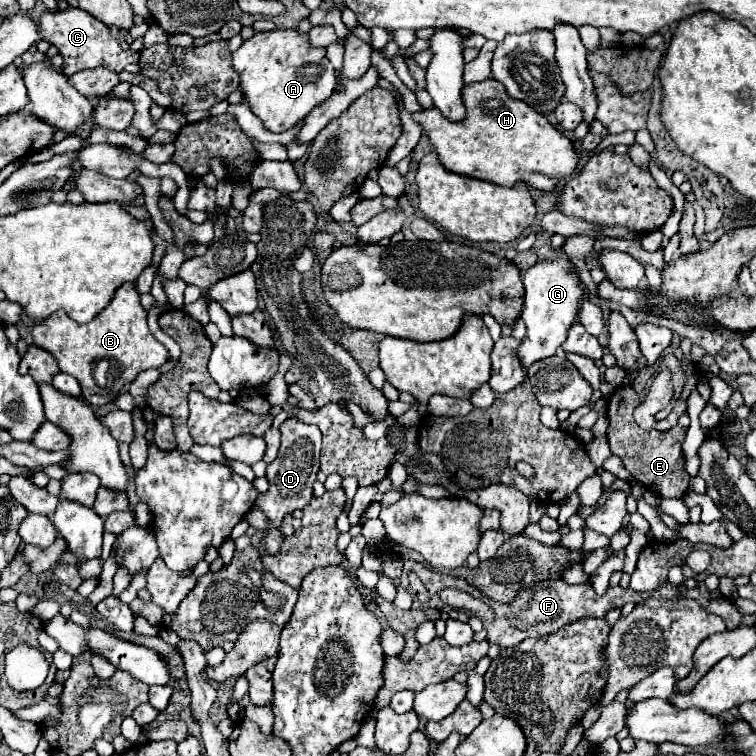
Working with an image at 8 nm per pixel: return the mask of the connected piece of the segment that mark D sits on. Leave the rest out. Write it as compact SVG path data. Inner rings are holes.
M288 418L282 426L282 444L278 450L278 456L274 462L266 468L266 478L270 482L270 488L256 498L256 506L264 512L268 518L268 528L262 530L262 546L266 554L278 554L280 546L284 542L284 534L280 532L280 522L288 508L302 508L312 498L312 484L318 474L318 458L320 458L320 440L322 434L318 426L302 424L296 418Z

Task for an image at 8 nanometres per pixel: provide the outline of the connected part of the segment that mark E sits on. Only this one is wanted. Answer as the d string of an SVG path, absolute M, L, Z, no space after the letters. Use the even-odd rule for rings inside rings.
M632 386L618 388L610 398L610 404L608 404L610 450L612 454L620 456L620 460L624 462L624 468L632 474L636 482L650 488L662 498L682 498L690 486L690 474L686 472L684 454L682 454L682 440L684 440L686 428L676 426L676 430L668 430L668 432L642 430L632 418L632 410L638 404L638 400L640 400L640 394L636 394Z

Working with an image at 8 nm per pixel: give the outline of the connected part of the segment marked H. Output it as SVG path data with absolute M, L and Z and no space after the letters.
M486 78L482 82L464 84L462 102L466 114L460 122L450 122L434 106L412 114L446 170L500 186L514 186L522 180L542 192L552 192L574 172L578 154L572 142L558 132L544 114L532 110L522 100L508 98L498 80Z

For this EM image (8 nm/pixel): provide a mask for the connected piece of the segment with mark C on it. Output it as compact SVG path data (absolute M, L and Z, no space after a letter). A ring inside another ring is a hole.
M66 8L58 12L48 10L40 16L38 26L40 26L40 36L50 44L54 44L62 54L64 58L62 72L66 76L72 76L86 68L98 68L98 66L106 66L108 70L122 72L126 64L138 60L138 52L134 54L132 50L120 48L120 44L110 36L110 30L102 22L96 22L96 18L92 18L84 10L76 10L76 8Z

